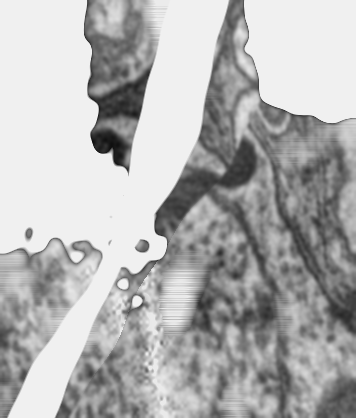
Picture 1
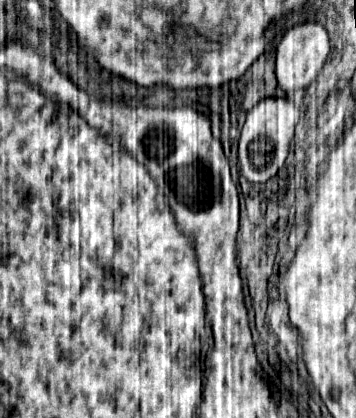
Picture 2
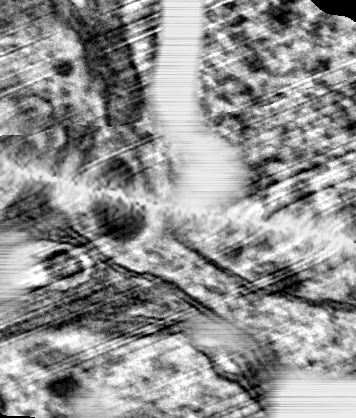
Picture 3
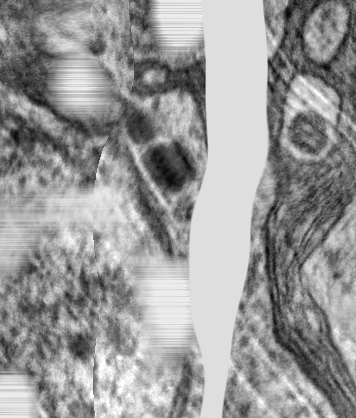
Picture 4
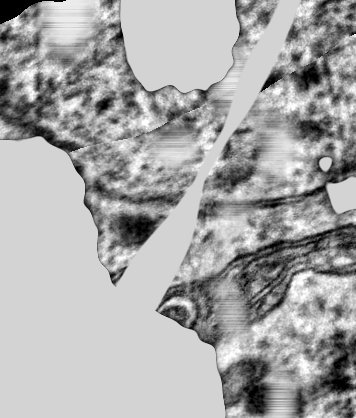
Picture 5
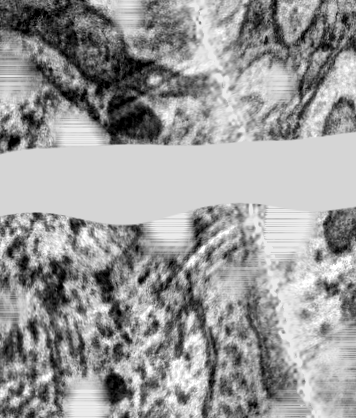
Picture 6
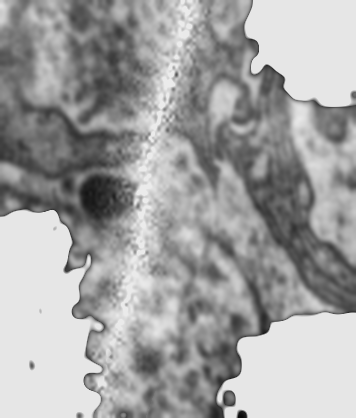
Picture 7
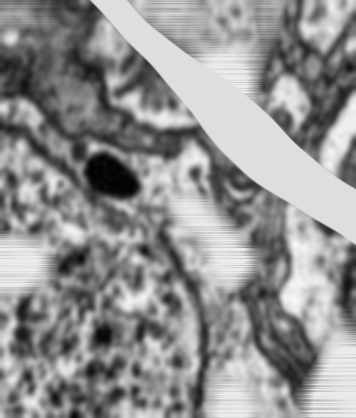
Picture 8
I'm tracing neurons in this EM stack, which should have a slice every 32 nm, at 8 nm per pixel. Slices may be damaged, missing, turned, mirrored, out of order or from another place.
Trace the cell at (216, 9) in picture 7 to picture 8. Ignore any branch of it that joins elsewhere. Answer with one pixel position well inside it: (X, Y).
(330, 3)

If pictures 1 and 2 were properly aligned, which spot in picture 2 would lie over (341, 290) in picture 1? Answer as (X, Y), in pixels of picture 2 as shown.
(271, 354)

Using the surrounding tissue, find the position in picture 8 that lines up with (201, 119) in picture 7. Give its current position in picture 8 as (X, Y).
(261, 97)

